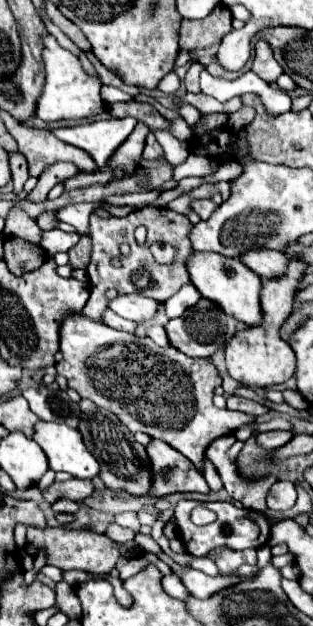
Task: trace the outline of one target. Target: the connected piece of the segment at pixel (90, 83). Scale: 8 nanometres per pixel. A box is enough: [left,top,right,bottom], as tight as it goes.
[36,35,106,121]

